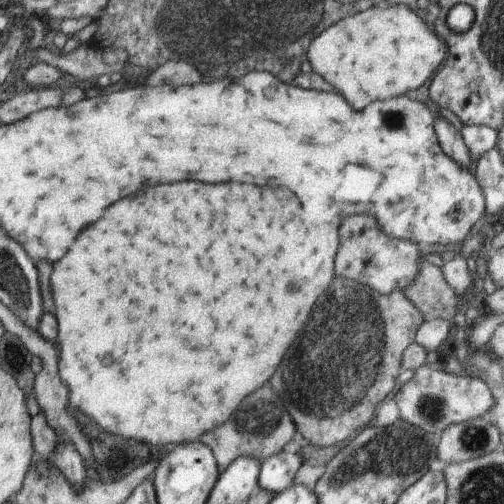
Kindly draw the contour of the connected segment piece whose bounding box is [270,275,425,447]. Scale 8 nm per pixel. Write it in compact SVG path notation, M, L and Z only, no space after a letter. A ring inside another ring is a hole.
M336 275L333 280L332 286L318 298L310 322L308 322L306 328L296 336L296 340L294 340L292 346L288 348L288 354L286 354L284 360L280 362L280 366L282 366L284 370L278 368L276 374L274 374L272 380L270 380L274 394L280 398L285 409L288 410L290 416L293 418L296 430L302 434L305 441L309 441L312 445L323 447L338 444L338 442L344 442L346 438L352 439L359 432L358 430L360 430L360 428L364 429L368 426L369 422L372 422L373 415L376 414L377 406L386 398L386 396L388 396L388 394L390 394L390 392L392 392L392 388L396 386L396 378L398 378L401 371L400 364L404 349L415 342L417 330L425 321L420 310L406 298L406 295L402 290L394 290L394 293L389 295L380 295L375 291L372 291L370 286L355 282L354 280L349 280L348 278L341 278Z

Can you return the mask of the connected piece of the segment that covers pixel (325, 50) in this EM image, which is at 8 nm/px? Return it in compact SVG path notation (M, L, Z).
M370 5L363 12L338 20L333 26L318 34L309 45L307 60L310 61L313 72L320 74L328 84L332 84L354 110L362 110L372 102L372 98L384 100L396 94L402 96L411 90L419 89L446 58L447 47L444 40L438 38L422 18L406 5L389 5L384 10Z

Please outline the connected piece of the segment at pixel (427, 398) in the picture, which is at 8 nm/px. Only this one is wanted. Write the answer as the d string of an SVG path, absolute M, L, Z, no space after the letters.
M428 364L414 372L414 376L396 392L393 401L398 407L400 420L416 425L431 435L441 434L452 425L484 418L495 405L495 398L486 381L468 375L455 375L444 369L433 370Z

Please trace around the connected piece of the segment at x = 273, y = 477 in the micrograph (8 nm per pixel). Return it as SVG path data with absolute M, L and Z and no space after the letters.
M281 453L263 458L259 470L259 488L277 495L293 485L302 464L300 453Z

